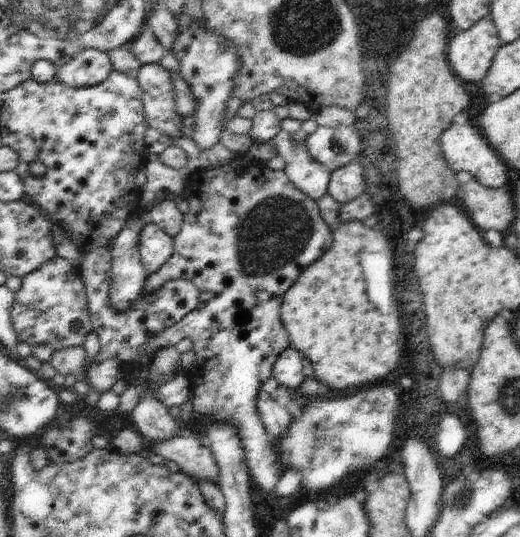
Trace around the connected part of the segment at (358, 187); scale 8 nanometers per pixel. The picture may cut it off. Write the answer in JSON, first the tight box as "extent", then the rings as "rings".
{"extent":[328,160,366,206],"rings":[[[358,160],[350,162],[348,166],[342,166],[340,170],[334,170],[330,174],[328,182],[328,194],[340,202],[342,206],[358,198],[360,194],[366,192],[366,182],[364,182],[364,166],[358,164]]]}

